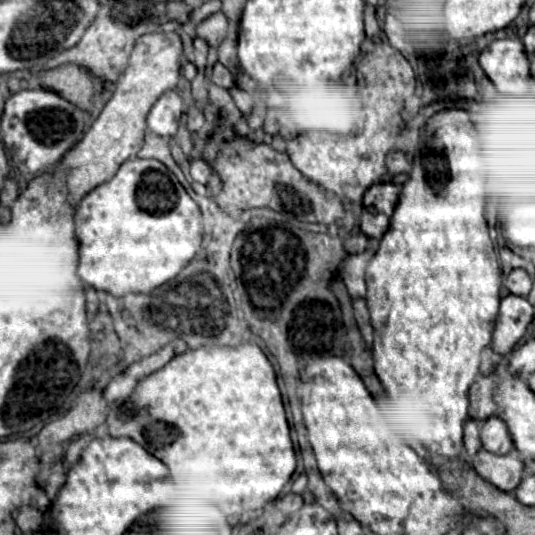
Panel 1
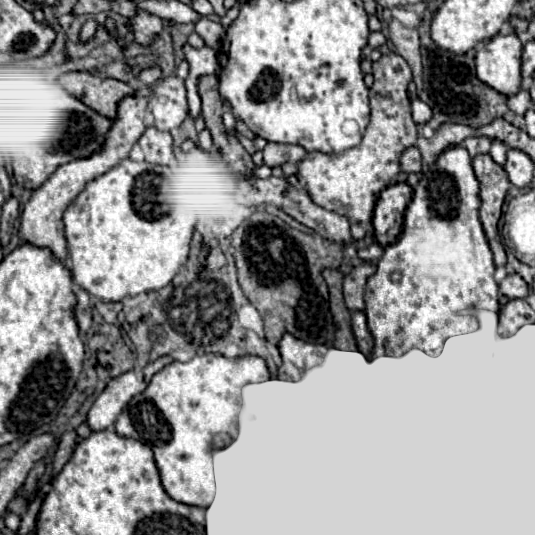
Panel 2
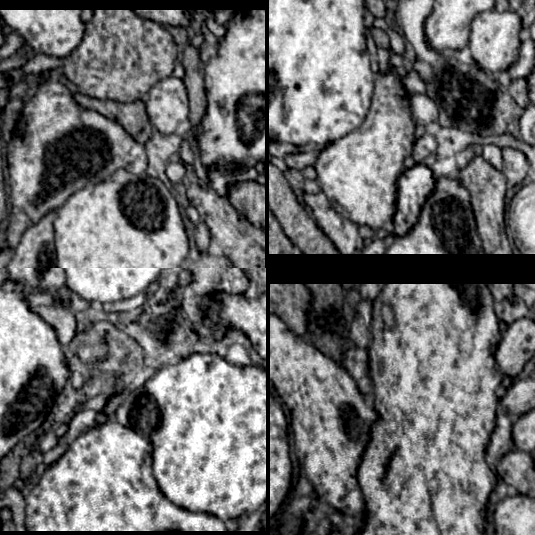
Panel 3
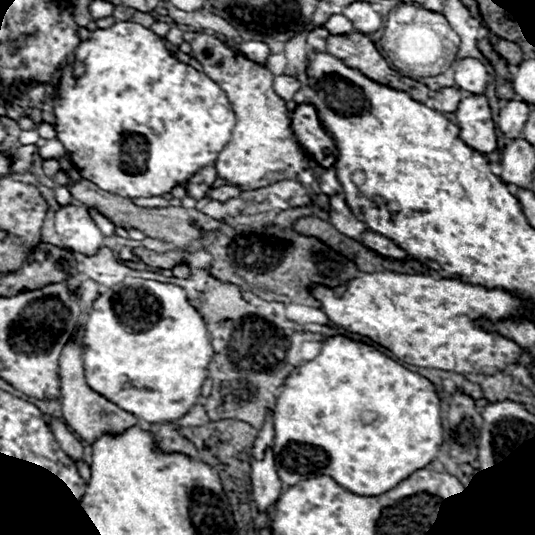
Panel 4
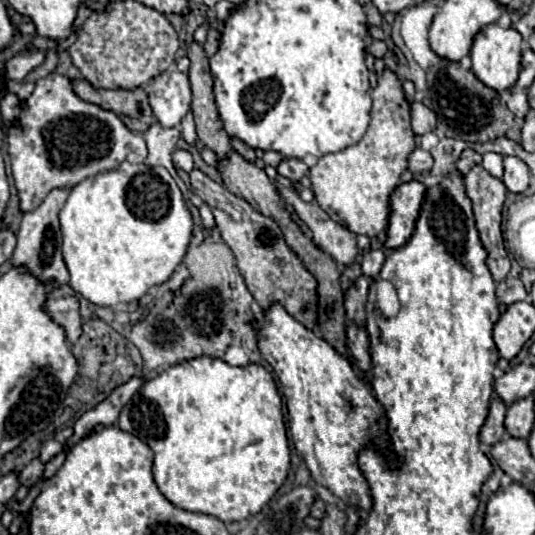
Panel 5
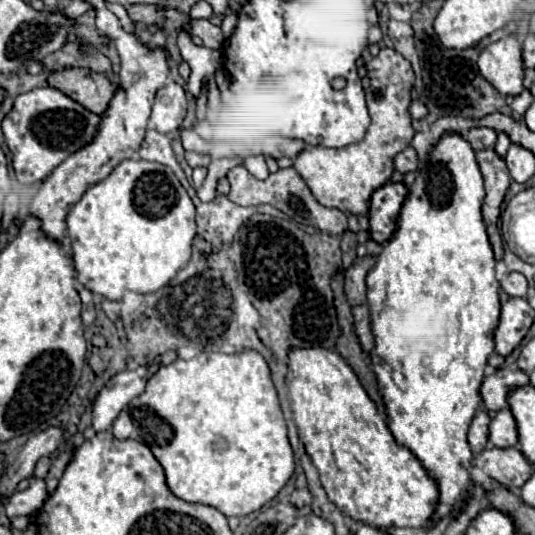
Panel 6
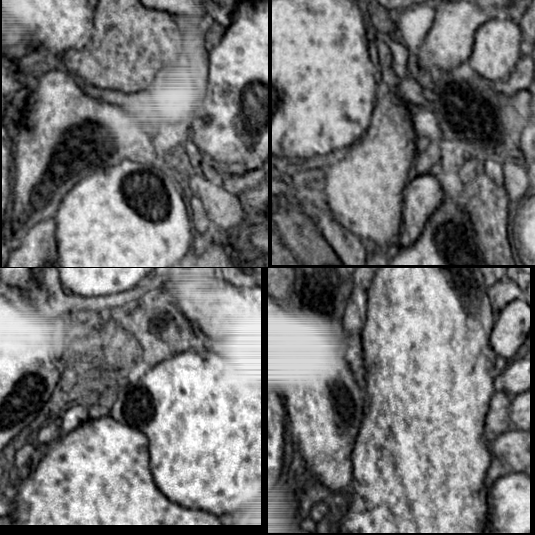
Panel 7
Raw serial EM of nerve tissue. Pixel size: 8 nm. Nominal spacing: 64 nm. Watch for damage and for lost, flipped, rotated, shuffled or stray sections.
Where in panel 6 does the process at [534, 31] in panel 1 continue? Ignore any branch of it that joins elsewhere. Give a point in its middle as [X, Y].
[533, 51]

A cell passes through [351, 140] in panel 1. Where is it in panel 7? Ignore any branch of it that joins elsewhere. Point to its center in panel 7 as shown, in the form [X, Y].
[368, 191]

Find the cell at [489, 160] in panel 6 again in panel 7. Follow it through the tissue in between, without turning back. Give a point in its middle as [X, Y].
[488, 205]

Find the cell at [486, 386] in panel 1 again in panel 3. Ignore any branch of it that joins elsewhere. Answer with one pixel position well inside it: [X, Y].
[528, 394]

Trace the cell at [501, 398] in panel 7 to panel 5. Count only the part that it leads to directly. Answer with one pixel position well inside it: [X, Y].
[493, 431]

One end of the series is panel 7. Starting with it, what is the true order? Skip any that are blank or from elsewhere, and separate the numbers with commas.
7, 3, 5, 4, 2, 6, 1

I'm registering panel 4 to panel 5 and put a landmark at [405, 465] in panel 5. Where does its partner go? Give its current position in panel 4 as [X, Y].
[506, 297]

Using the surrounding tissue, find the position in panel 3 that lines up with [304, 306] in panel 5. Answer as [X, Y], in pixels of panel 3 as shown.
[306, 322]

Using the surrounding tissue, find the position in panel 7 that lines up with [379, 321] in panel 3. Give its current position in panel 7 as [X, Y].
[372, 302]

